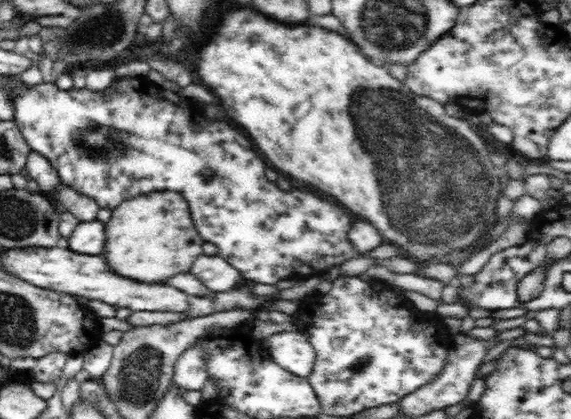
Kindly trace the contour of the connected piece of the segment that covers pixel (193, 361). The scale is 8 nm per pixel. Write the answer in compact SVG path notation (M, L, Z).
M188 347L174 365L173 382L182 391L200 391L209 379L204 348Z

